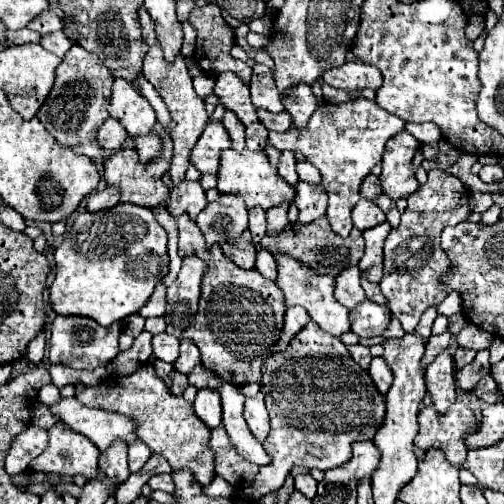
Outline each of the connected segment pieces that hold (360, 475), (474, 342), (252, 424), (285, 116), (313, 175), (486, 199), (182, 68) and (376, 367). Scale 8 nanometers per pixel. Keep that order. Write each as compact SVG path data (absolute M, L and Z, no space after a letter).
M357 442L353 444L353 458L343 464L341 468L333 468L325 472L325 480L333 484L347 484L349 480L363 480L373 476L373 472L379 466L379 450L373 442Z
M467 324L467 326L457 334L457 344L463 346L463 348L473 348L473 350L489 348L493 340L495 340L493 334L481 332L481 328L477 328L475 324Z
M261 392L257 396L253 396L253 398L247 398L243 416L245 416L245 420L247 420L249 430L251 430L253 436L259 442L263 442L267 438L267 434L269 434L269 416L267 416Z
M257 110L257 116L259 120L263 122L263 126L267 130L277 130L277 132L287 132L289 128L293 128L293 122L291 122L291 116L289 112L281 112L281 114L271 114L271 112L265 112L265 110Z
M297 162L297 174L299 174L299 180L303 180L303 182L309 182L309 184L321 182L319 170L309 162Z
M473 194L471 198L469 198L469 206L471 206L471 210L473 212L485 212L487 208L491 208L493 206L493 200L491 200L491 194Z
M145 6L139 8L139 24L143 28L143 40L149 46L147 56L143 58L143 76L155 86L155 90L159 92L159 96L163 98L163 102L167 104L167 108L171 112L171 138L173 138L175 148L173 148L173 160L171 160L171 166L169 166L169 174L171 174L173 184L179 184L185 178L185 170L189 166L189 152L193 150L195 142L199 140L199 136L201 136L201 132L203 132L203 128L209 120L209 114L205 110L205 102L193 90L191 76L187 72L187 64L185 64L183 56L179 54L173 62L167 62L163 58L161 46L157 44L157 38L155 38L155 32L153 32L153 20L151 20Z
M383 356L379 358L373 358L371 360L371 366L369 366L369 374L377 386L377 390L381 394L387 394L387 390L391 388L391 382L393 382L393 374L389 372L389 364Z

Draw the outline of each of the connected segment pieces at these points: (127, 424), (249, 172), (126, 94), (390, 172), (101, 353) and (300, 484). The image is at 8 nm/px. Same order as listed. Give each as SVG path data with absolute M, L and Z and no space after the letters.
M61 398L57 404L49 406L49 412L65 422L73 432L87 436L93 444L97 444L101 452L115 438L121 438L127 444L135 440L133 420L121 414L81 406L81 402L77 402L75 398Z
M227 148L221 152L221 166L219 166L219 182L217 182L217 190L221 194L235 194L235 196L241 196L247 204L247 208L255 208L255 206L261 206L261 208L271 208L275 204L281 204L281 202L293 202L295 198L295 188L289 186L279 174L277 170L269 164L267 160L267 154L263 150L259 152L251 152L251 150L243 150L243 152L235 152L233 148Z
M117 78L113 84L109 114L125 126L129 136L147 134L155 126L155 112L147 98L143 98L139 90L123 78Z
M401 132L393 136L383 154L383 172L381 172L381 186L383 194L397 200L401 196L411 196L419 184L415 180L415 172L411 170L411 160L419 150L419 140L413 138L409 132Z
M57 316L51 326L51 344L49 344L49 362L65 364L79 370L95 370L97 366L107 366L119 354L119 336L123 324L111 324L109 328L89 320L87 316Z
M299 474L295 476L295 490L305 494L307 498L313 498L317 492L317 480L311 474Z

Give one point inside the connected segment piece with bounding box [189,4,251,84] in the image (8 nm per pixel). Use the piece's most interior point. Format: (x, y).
(214, 39)

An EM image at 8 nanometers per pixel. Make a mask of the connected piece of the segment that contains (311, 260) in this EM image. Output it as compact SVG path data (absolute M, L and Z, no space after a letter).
M325 216L313 220L313 224L291 222L279 234L265 234L263 240L259 242L259 246L269 250L271 254L293 256L297 262L307 264L313 272L327 274L327 276L333 276L333 278L337 278L347 266L357 266L363 252L365 252L365 242L363 242L363 236L361 236L361 232L357 228L353 228L347 238L341 238L331 230Z

